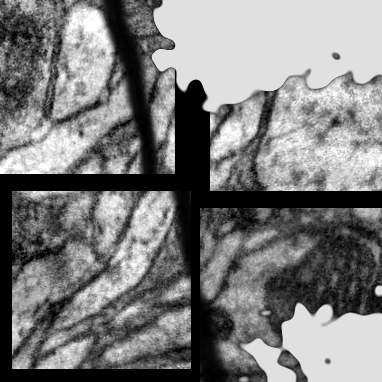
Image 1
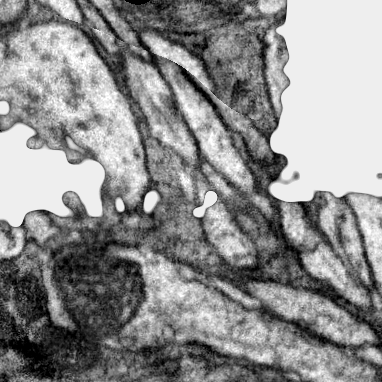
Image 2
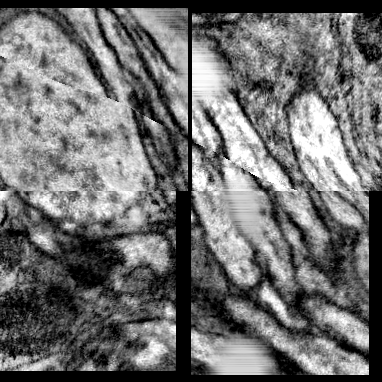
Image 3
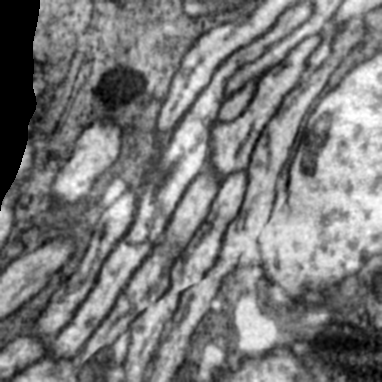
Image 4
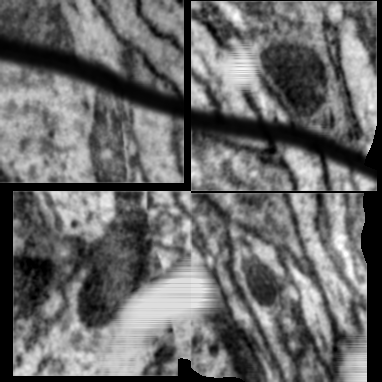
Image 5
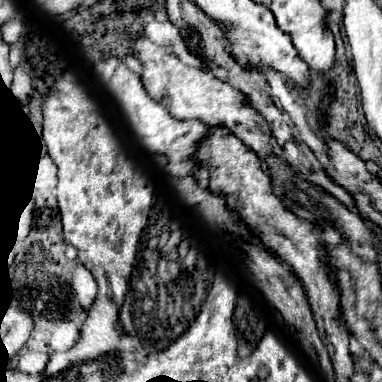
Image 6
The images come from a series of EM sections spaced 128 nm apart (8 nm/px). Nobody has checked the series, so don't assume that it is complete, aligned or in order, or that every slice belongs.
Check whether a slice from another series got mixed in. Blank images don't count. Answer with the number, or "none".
none

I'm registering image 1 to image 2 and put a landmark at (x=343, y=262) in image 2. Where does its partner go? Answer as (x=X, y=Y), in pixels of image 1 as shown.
(x=113, y=258)

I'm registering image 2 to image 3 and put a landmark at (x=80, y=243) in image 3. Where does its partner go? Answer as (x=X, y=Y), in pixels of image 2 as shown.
(x=97, y=270)

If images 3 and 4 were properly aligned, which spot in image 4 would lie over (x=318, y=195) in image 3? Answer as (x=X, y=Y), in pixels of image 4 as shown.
(x=125, y=189)

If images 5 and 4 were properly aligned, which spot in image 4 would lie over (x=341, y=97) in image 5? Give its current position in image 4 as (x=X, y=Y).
(x=72, y=109)

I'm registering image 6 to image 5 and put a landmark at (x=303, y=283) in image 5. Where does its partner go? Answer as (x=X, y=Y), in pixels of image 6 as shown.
(x=357, y=351)

